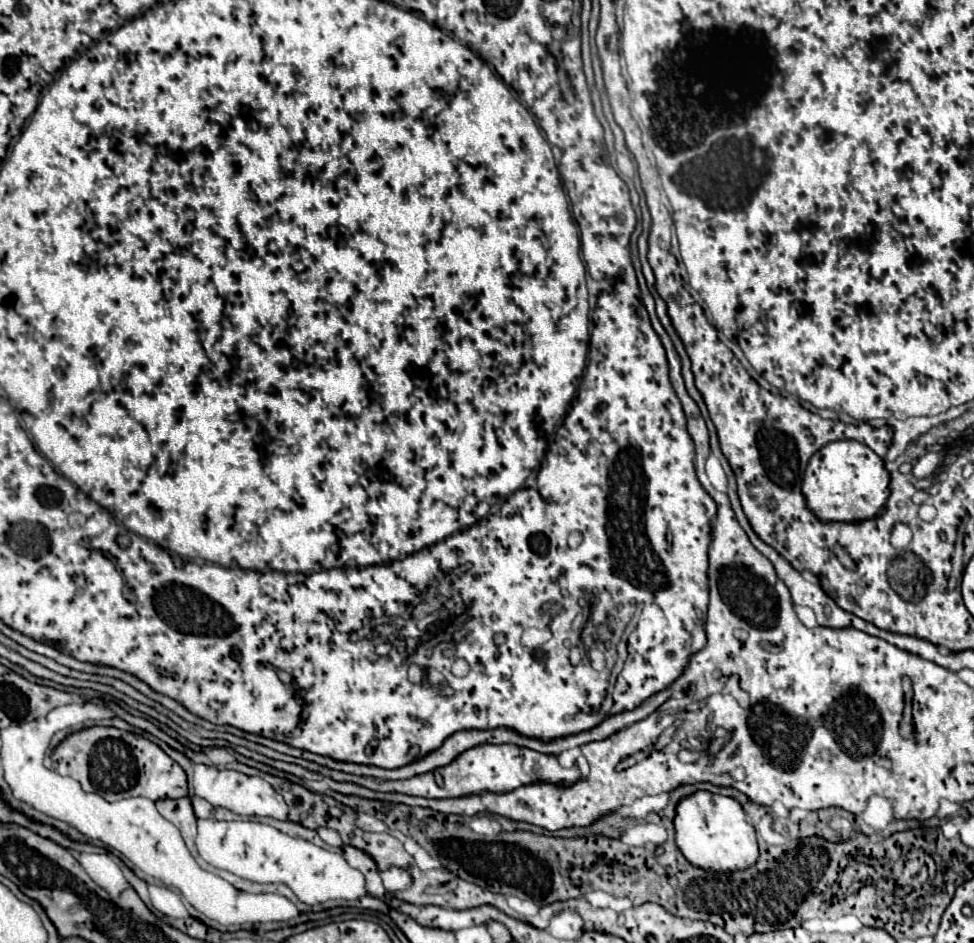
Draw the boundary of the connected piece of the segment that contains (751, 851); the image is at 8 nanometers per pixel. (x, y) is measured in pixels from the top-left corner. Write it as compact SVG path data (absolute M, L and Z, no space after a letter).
M697 791L677 805L675 841L685 859L699 869L715 873L735 873L753 867L759 861L755 829L745 821L741 805L731 797Z

